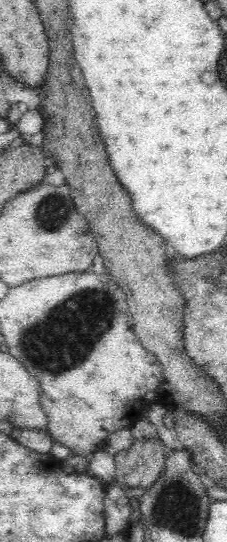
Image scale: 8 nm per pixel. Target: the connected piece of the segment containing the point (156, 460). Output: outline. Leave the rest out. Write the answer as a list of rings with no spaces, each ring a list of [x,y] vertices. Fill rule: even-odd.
[[[134,439],[131,448],[114,457],[115,483],[129,487],[151,486],[153,480],[157,480],[159,472],[163,470],[166,452],[167,448],[161,439],[145,439],[144,441]]]

